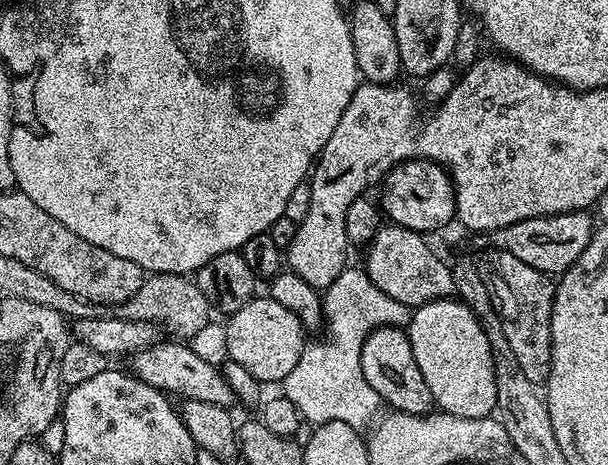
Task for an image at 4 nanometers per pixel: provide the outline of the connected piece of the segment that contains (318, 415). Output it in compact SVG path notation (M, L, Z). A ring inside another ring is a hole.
M360 267L344 269L342 275L338 275L338 279L334 279L334 283L330 283L330 287L323 290L322 300L325 306L336 305L336 317L329 316L326 321L328 338L325 341L316 341L313 345L312 342L305 344L302 359L298 359L294 371L290 371L290 375L286 375L286 379L282 382L282 393L283 396L290 399L290 403L294 403L294 407L298 407L300 416L305 422L318 426L322 423L337 421L338 423L350 423L350 427L363 430L377 420L382 409L382 402L378 391L374 391L374 387L366 383L366 375L362 375L362 363L360 362L362 347L375 329L381 329L387 325L407 326L412 319L413 310L397 299L392 299L386 295L386 292L379 290L367 276L365 270Z

